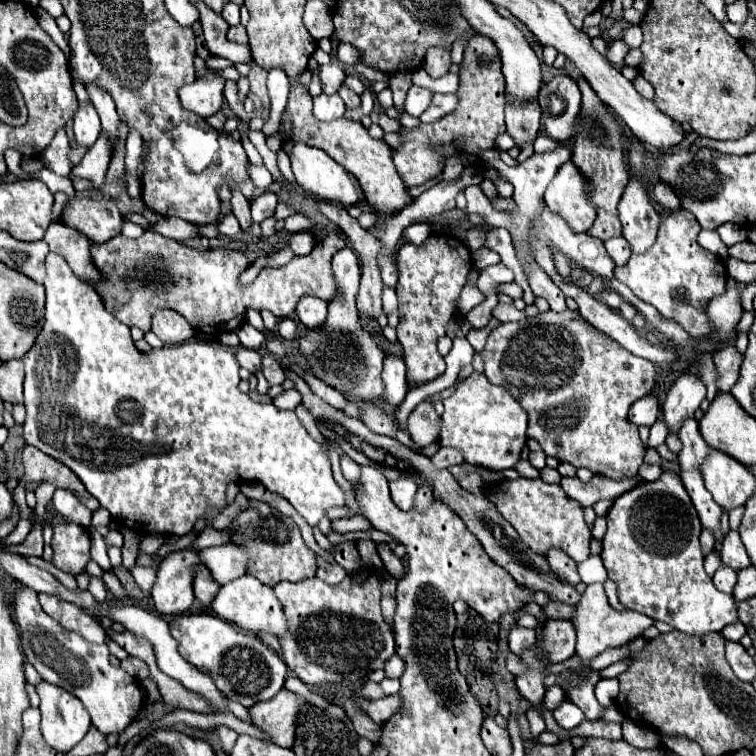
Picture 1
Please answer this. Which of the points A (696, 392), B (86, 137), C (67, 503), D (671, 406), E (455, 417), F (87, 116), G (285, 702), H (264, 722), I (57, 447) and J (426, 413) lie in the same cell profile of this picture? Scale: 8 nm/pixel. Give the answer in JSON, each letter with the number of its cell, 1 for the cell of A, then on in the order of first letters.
{"A":1,"B":2,"C":3,"D":1,"E":4,"F":2,"G":5,"H":5,"I":6,"J":7}

